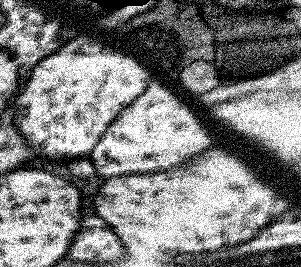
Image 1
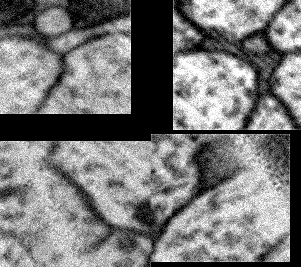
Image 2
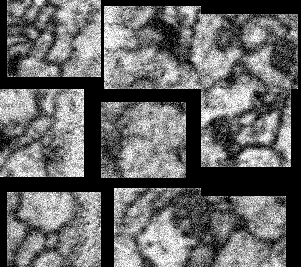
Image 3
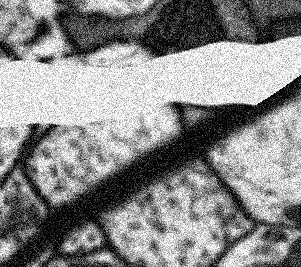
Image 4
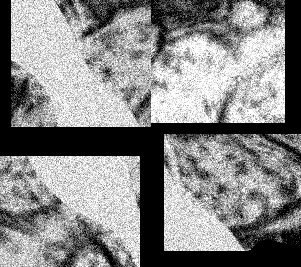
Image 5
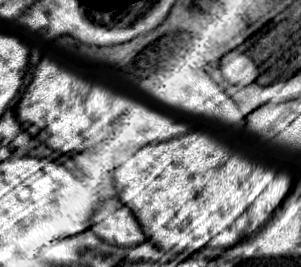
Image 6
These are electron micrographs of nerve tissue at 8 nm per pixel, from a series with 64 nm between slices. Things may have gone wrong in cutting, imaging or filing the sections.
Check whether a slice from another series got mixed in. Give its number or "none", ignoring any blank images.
3

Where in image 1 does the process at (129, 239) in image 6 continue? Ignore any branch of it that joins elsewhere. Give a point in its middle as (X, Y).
(96, 241)

